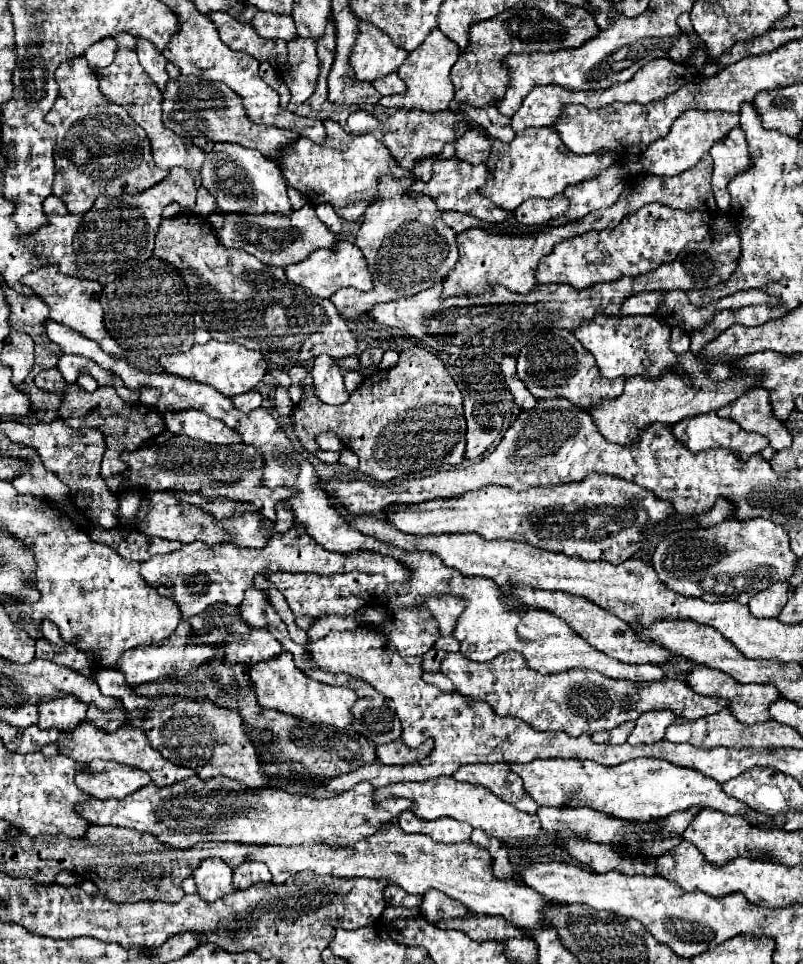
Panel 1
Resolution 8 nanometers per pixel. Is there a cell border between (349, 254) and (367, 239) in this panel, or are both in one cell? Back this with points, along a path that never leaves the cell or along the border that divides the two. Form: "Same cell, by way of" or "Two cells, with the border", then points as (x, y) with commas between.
Two cells, with the border (330, 299), (342, 288), (355, 288), (365, 292), (370, 291), (374, 287), (368, 270), (367, 258), (354, 242)

